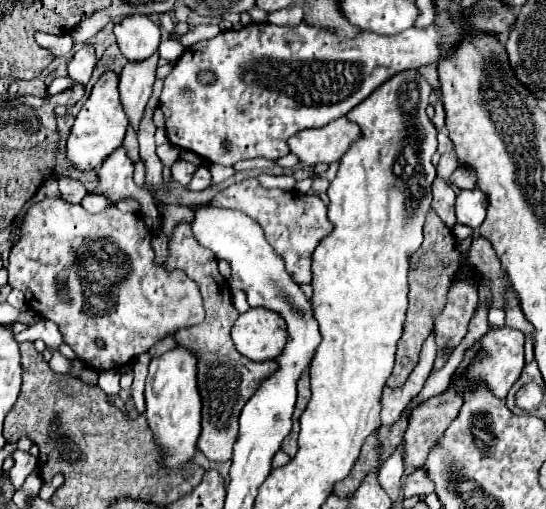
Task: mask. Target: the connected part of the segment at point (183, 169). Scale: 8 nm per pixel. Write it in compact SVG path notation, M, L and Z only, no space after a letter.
M175 162L175 164L171 166L173 178L175 178L177 182L181 182L183 186L187 186L187 184L191 182L195 170L197 170L197 166L193 166L193 164L189 164L189 162Z

